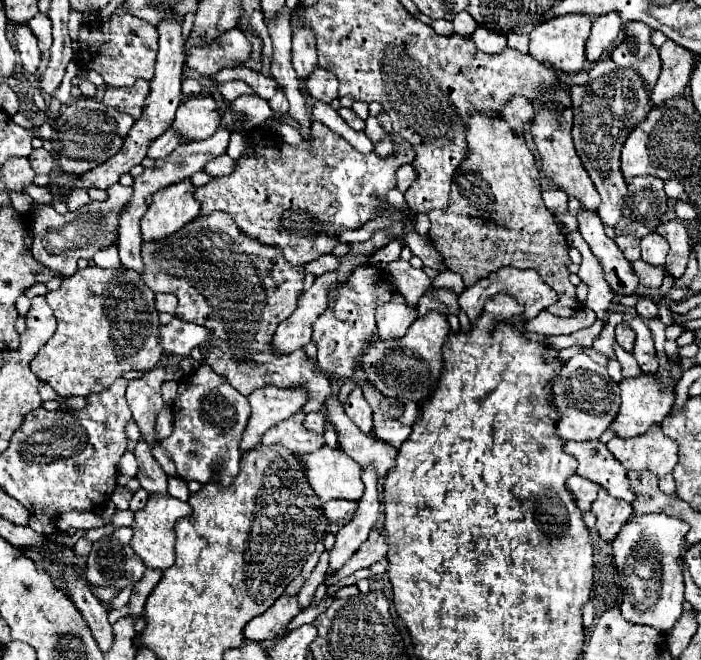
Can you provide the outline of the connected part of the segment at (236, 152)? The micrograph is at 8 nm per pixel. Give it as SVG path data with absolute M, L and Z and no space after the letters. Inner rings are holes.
M232 132L232 134L230 134L230 144L228 144L226 154L232 154L234 160L238 160L240 154L244 152L244 148L246 148L246 136L240 134L240 132Z

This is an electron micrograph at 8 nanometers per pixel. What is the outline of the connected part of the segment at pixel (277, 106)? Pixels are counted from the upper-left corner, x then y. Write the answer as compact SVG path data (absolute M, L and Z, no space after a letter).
M280 86L276 88L276 94L274 94L274 98L270 100L270 106L272 106L276 112L286 114L286 110L288 110L288 102L286 102L286 94L280 90Z

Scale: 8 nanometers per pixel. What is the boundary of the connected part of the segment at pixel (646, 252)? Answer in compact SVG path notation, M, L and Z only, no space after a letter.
M646 234L640 240L642 248L642 260L652 266L664 266L666 254L668 254L668 242L660 234Z

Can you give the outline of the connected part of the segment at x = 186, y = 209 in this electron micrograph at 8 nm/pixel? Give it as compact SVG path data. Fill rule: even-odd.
M190 180L158 190L140 222L142 242L168 238L192 222L200 214L200 202L196 202L192 194L194 186Z

